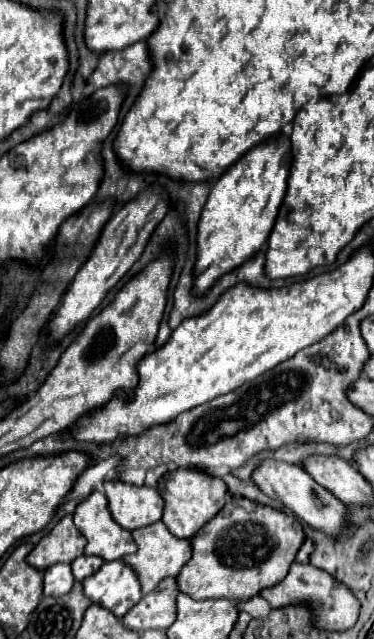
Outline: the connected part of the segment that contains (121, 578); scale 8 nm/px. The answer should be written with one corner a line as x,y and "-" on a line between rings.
122,561
104,563
92,577
82,581
82,587
92,603
106,607
118,619
142,599
136,573

